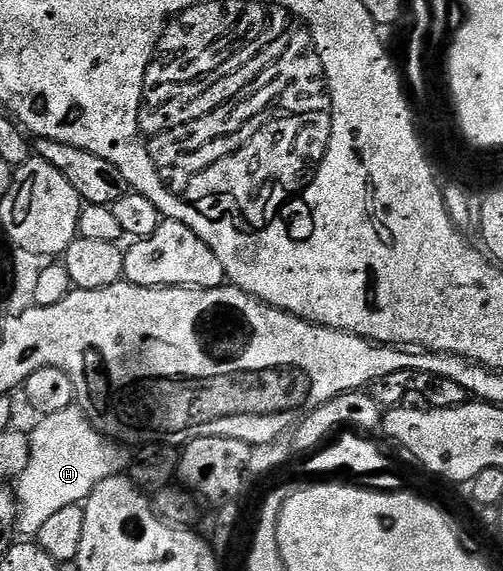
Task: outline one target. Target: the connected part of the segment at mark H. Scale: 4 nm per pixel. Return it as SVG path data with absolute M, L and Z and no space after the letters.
M71 407L42 417L29 430L28 436L30 438L28 467L24 467L24 471L16 478L16 486L18 485L18 489L16 488L18 502L16 529L19 534L37 535L40 527L44 527L44 523L51 515L56 515L63 507L82 505L89 497L90 492L100 483L104 483L104 479L117 477L125 470L122 469L126 465L126 457L122 454L121 449L123 446L111 440L101 429L96 429L83 409Z

